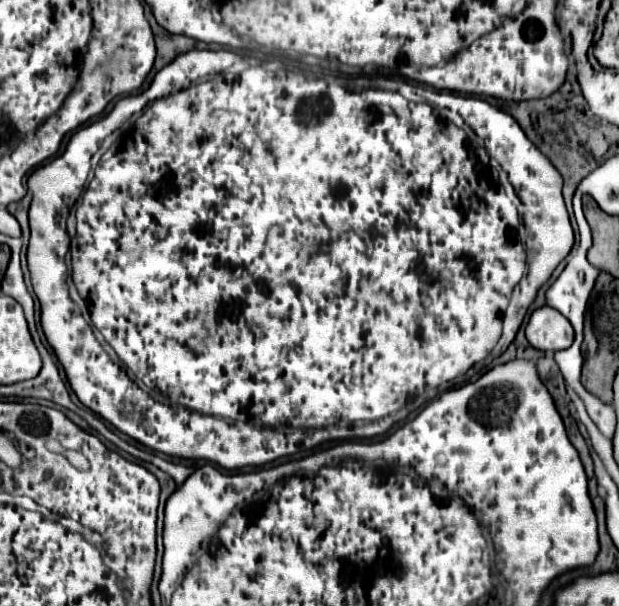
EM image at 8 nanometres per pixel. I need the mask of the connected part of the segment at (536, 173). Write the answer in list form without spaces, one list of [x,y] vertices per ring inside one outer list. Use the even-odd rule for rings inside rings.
[[[204,49],[204,51],[188,51],[188,53],[178,55],[172,63],[168,63],[162,71],[156,73],[152,85],[150,85],[146,91],[142,91],[140,95],[130,95],[130,97],[120,99],[120,101],[114,105],[114,109],[112,109],[106,117],[100,117],[100,119],[94,121],[92,125],[88,125],[88,127],[76,131],[76,133],[70,137],[70,143],[68,143],[66,151],[60,155],[60,159],[58,159],[58,157],[52,159],[50,163],[38,167],[38,169],[28,177],[28,187],[30,187],[30,191],[32,191],[32,205],[30,205],[30,229],[32,229],[32,237],[30,237],[30,245],[28,245],[28,267],[30,267],[30,275],[32,275],[32,287],[34,287],[36,297],[40,299],[40,305],[42,305],[42,329],[44,329],[44,335],[46,335],[48,343],[52,345],[52,349],[54,349],[58,361],[62,363],[62,367],[64,367],[64,371],[66,371],[66,377],[68,377],[68,383],[70,383],[70,387],[74,389],[74,393],[78,395],[78,399],[80,399],[88,409],[94,411],[95,414],[102,417],[107,423],[112,424],[113,427],[116,427],[118,431],[122,431],[124,435],[136,439],[137,442],[155,452],[160,452],[171,457],[184,457],[184,459],[208,459],[208,462],[230,471],[242,469],[242,467],[248,467],[248,465],[252,465],[252,467],[266,465],[266,463],[272,463],[272,461],[276,461],[276,459],[280,459],[280,457],[294,455],[294,453],[298,453],[300,449],[308,451],[308,449],[312,449],[312,447],[316,447],[316,445],[320,445],[320,443],[324,443],[324,441],[354,439],[354,437],[374,437],[385,434],[391,427],[382,425],[380,419],[386,417],[386,415],[390,415],[390,413],[402,411],[404,417],[402,417],[400,421],[405,420],[412,410],[411,402],[408,402],[408,399],[419,398],[417,399],[418,401],[421,399],[423,402],[430,401],[434,398],[434,394],[436,396],[439,390],[437,387],[440,387],[442,383],[454,385],[452,379],[456,379],[456,386],[462,385],[463,377],[468,377],[468,379],[470,379],[473,375],[479,373],[483,367],[488,365],[487,357],[489,355],[491,359],[499,357],[508,348],[510,343],[512,343],[516,335],[502,335],[504,319],[506,319],[508,307],[512,305],[514,309],[528,309],[530,304],[535,300],[540,287],[550,279],[552,271],[554,271],[559,263],[569,254],[575,241],[574,231],[570,219],[568,219],[568,211],[566,211],[566,205],[564,205],[564,199],[562,199],[562,177],[560,177],[560,173],[554,169],[554,165],[548,161],[548,157],[542,155],[534,143],[522,133],[522,129],[520,129],[520,125],[514,121],[514,117],[510,117],[508,113],[496,109],[496,107],[490,105],[488,101],[478,99],[478,97],[454,95],[454,93],[438,93],[438,91],[434,91],[434,89],[430,89],[429,87],[414,87],[414,85],[406,85],[406,83],[404,83],[402,87],[408,87],[408,91],[414,91],[415,89],[416,93],[422,96],[422,101],[412,101],[412,99],[403,97],[400,91],[376,87],[374,81],[372,81],[372,79],[366,79],[366,77],[362,77],[362,87],[358,87],[358,91],[356,91],[356,85],[346,85],[346,81],[342,81],[340,77],[314,75],[314,73],[310,73],[310,71],[302,71],[302,69],[298,69],[298,67],[284,65],[284,63],[280,63],[280,61],[268,61],[268,63],[266,63],[266,61],[260,61],[260,63],[258,63],[258,61],[250,61],[252,57],[248,57],[248,59],[246,59],[246,57],[248,57],[248,55],[238,55],[238,53],[234,53],[234,51],[210,51],[210,49]],[[126,119],[130,119],[130,129],[124,129],[124,133],[114,141],[114,145],[100,157],[100,163],[98,163],[98,167],[96,167],[96,171],[94,171],[96,175],[94,175],[94,179],[90,181],[90,187],[88,187],[88,189],[84,191],[84,195],[82,195],[82,205],[80,205],[78,209],[76,209],[75,206],[72,207],[72,205],[76,203],[76,199],[80,197],[80,193],[82,193],[82,189],[84,189],[84,183],[86,183],[86,177],[88,177],[88,173],[90,173],[90,159],[92,159],[92,153],[96,153],[98,147],[102,145],[102,141],[104,141],[110,133],[114,133]],[[476,137],[484,141],[488,155],[494,157],[493,160],[491,159],[491,163],[498,163],[498,166],[499,163],[502,163],[502,166],[500,165],[499,168],[495,168],[499,173],[500,183],[492,177],[490,167],[484,165],[484,163],[478,159],[476,151],[470,147],[468,140],[473,142]],[[168,165],[170,165],[170,177],[166,179],[166,171],[164,171],[164,169],[166,169]],[[69,236],[71,238],[74,237],[74,239],[72,239],[72,281],[74,281],[74,285],[76,285],[80,297],[86,301],[88,313],[90,313],[92,323],[96,325],[96,328],[80,315],[78,305],[76,305],[76,303],[70,299],[70,295],[68,295],[67,279],[69,271],[71,270],[71,255],[66,255],[66,253],[70,249]],[[121,361],[124,363],[126,369],[130,369],[130,371],[136,375],[138,381],[142,381],[142,383],[148,387],[148,391],[140,389],[140,387],[128,377],[128,373],[126,373],[126,369],[122,367]]]

